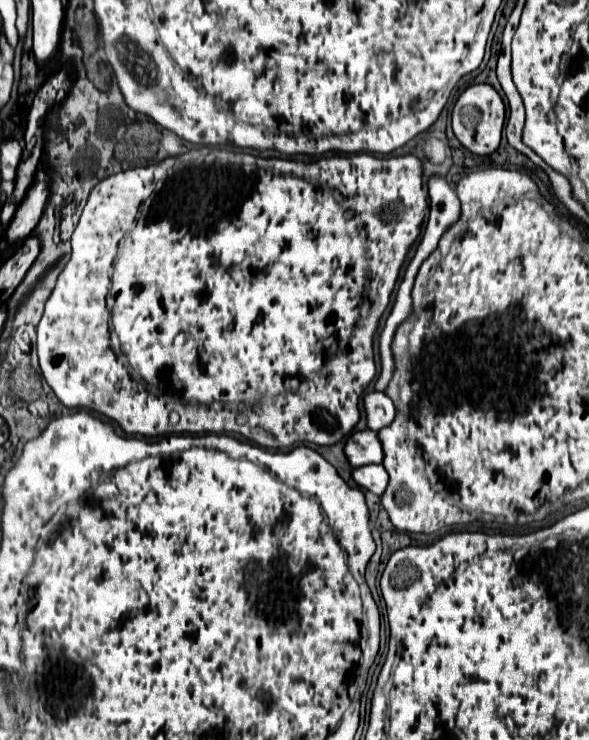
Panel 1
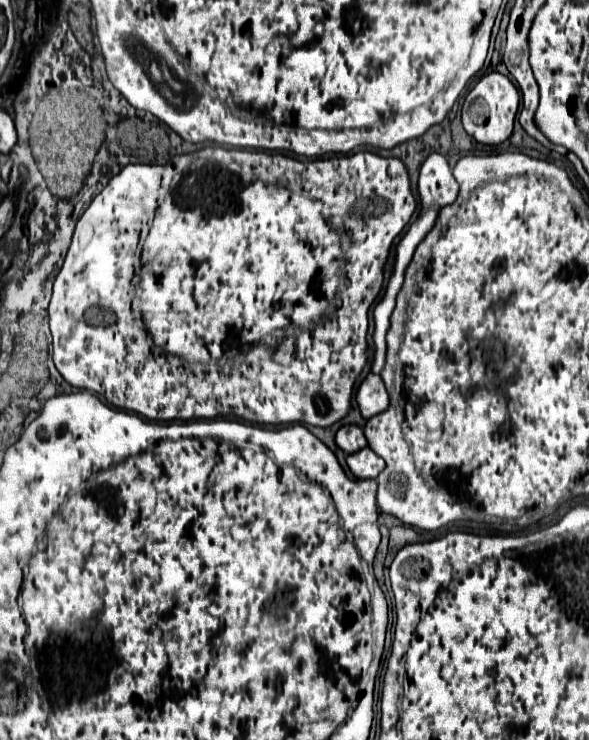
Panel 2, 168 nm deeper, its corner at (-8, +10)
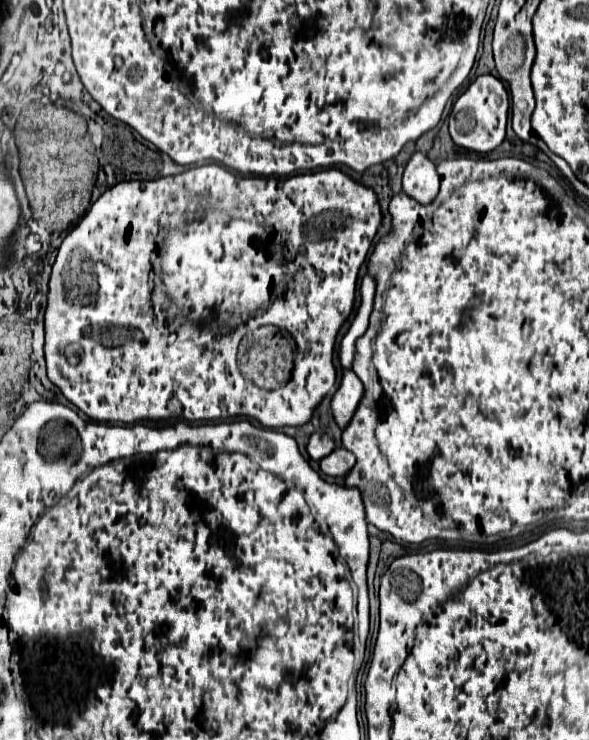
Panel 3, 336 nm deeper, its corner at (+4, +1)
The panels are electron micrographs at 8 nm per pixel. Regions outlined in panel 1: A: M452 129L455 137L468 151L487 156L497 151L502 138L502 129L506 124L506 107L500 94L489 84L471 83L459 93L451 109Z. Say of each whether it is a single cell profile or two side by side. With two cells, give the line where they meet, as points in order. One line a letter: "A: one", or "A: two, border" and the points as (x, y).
A: one

